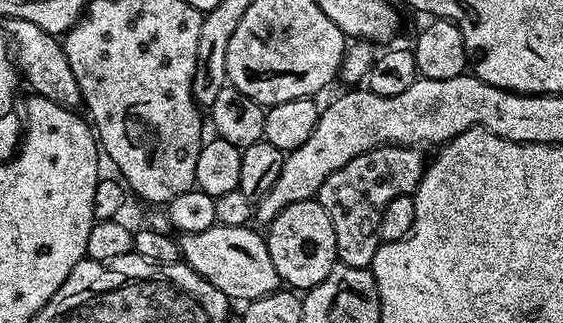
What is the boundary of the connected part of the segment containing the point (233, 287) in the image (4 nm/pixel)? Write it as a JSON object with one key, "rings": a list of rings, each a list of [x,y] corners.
{"rings":[[[251,226],[221,227],[202,229],[202,233],[180,235],[178,242],[183,262],[194,269],[210,285],[218,288],[229,300],[244,299],[251,301],[271,295],[281,286],[280,274],[274,269],[274,261],[270,261],[270,249],[267,238]]]}

